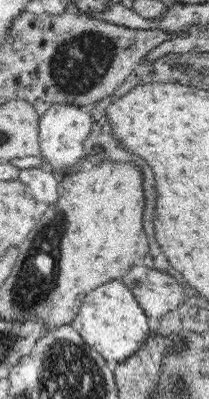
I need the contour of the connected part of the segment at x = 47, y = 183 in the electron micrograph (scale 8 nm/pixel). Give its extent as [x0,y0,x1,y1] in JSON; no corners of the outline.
[19,167,61,205]

